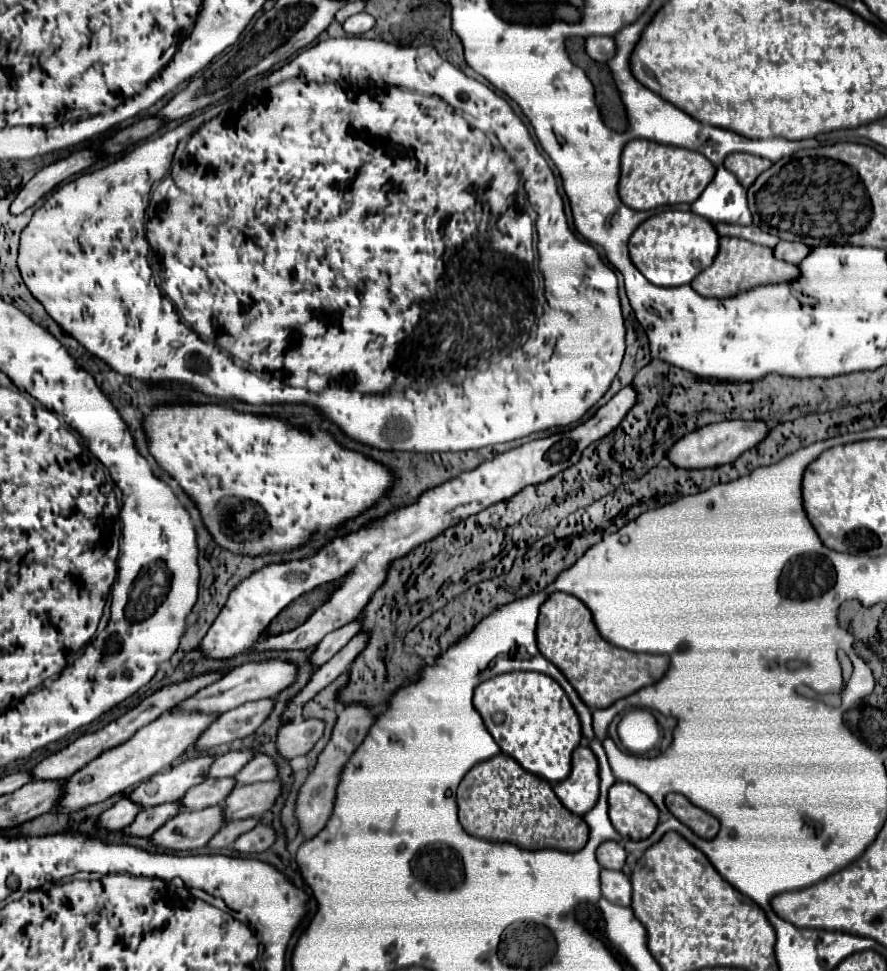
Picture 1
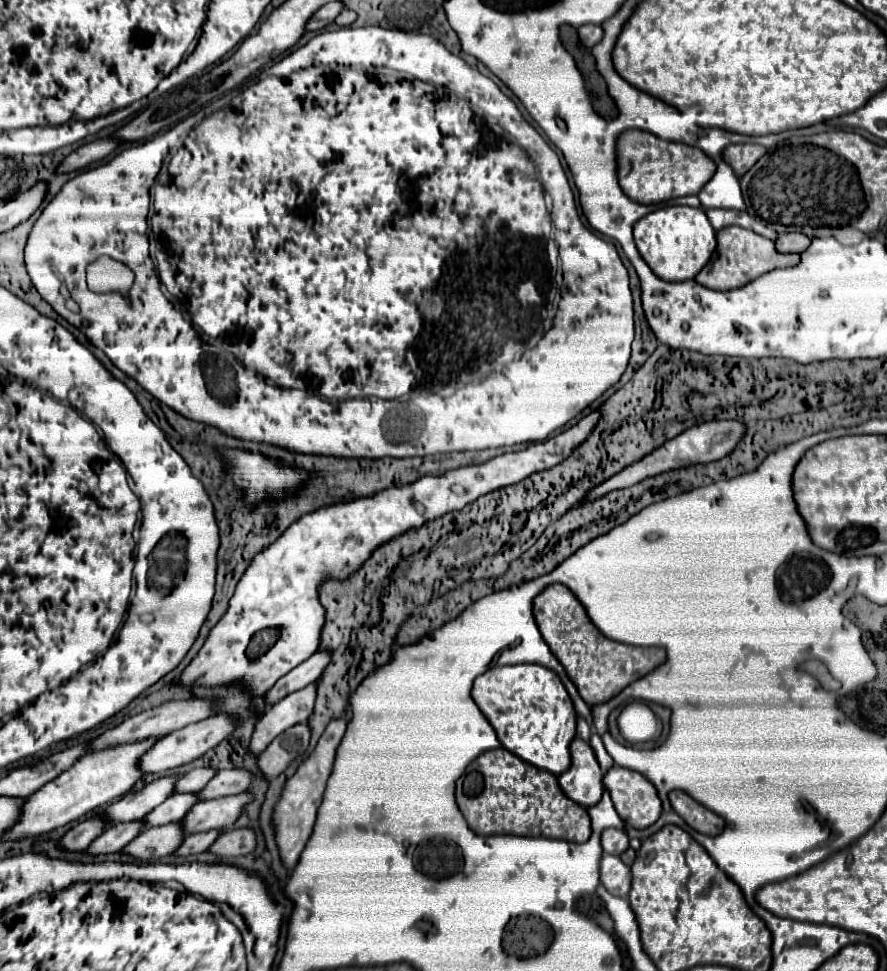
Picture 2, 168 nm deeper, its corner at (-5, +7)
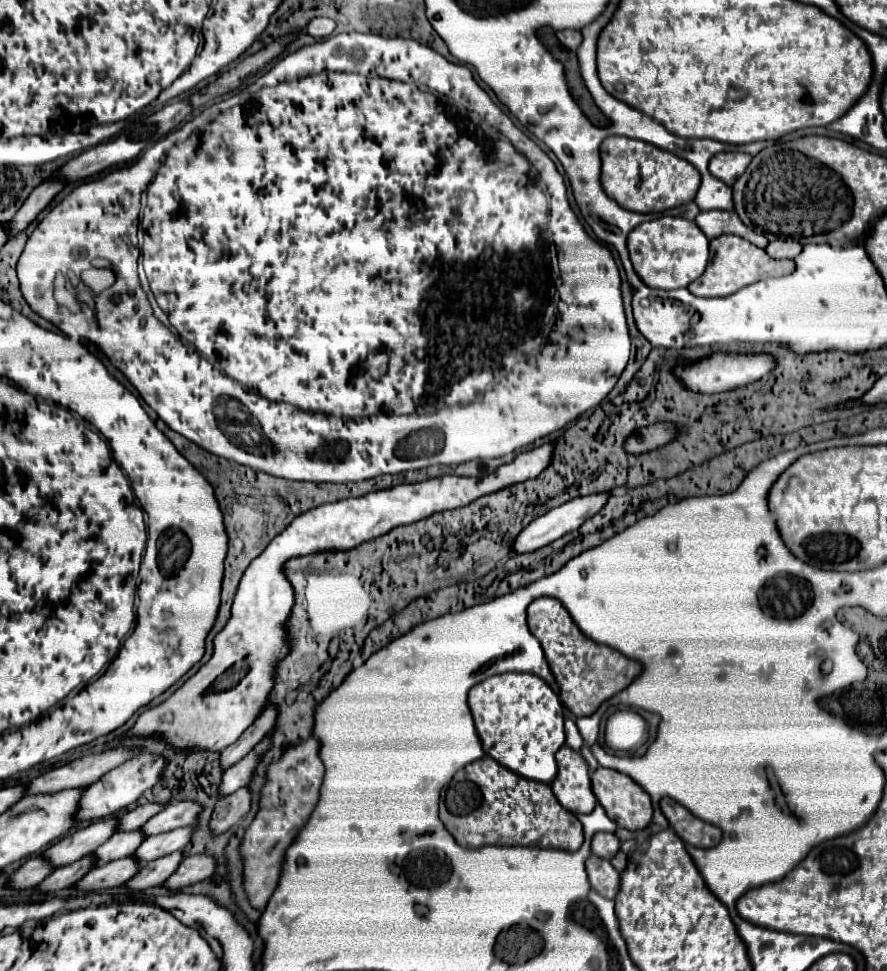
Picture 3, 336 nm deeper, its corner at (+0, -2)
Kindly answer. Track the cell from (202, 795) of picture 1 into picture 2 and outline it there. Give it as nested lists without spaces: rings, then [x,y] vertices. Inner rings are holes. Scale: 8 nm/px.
[[[174,794],[160,806],[156,806],[152,812],[148,812],[142,822],[148,826],[164,826],[170,822],[180,822],[184,814],[196,804],[196,794]]]

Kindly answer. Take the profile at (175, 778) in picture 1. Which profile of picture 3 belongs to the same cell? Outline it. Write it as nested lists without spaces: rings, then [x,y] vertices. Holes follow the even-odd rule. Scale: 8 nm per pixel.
[[[119,817],[87,823],[75,831],[71,831],[67,837],[57,841],[55,845],[47,847],[45,857],[51,859],[51,863],[55,863],[55,867],[73,863],[73,861],[81,859],[83,855],[93,853],[107,839],[111,839],[111,835],[117,833],[117,825],[119,825]]]

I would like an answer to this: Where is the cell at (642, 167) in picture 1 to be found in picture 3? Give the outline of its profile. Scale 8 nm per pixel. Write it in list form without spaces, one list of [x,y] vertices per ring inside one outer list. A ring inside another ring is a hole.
[[[607,137],[601,143],[601,185],[623,209],[637,213],[661,213],[695,199],[701,185],[699,171],[685,159],[667,153],[651,143],[629,137]]]

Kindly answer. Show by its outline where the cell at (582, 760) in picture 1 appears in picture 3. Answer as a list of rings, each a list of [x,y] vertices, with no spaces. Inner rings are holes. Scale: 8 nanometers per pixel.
[[[563,745],[557,751],[559,773],[551,783],[557,801],[575,815],[591,813],[595,809],[595,793],[591,791],[589,765],[579,751]]]

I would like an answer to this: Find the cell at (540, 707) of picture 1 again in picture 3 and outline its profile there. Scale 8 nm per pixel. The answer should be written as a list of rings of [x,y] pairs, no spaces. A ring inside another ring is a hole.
[[[501,673],[497,677],[489,677],[481,683],[477,683],[469,691],[469,707],[473,713],[477,735],[489,757],[493,757],[503,767],[507,767],[527,779],[535,779],[541,783],[551,783],[555,779],[555,775],[557,775],[555,753],[565,743],[563,707],[561,707],[559,697],[541,677],[535,677],[531,673]]]

